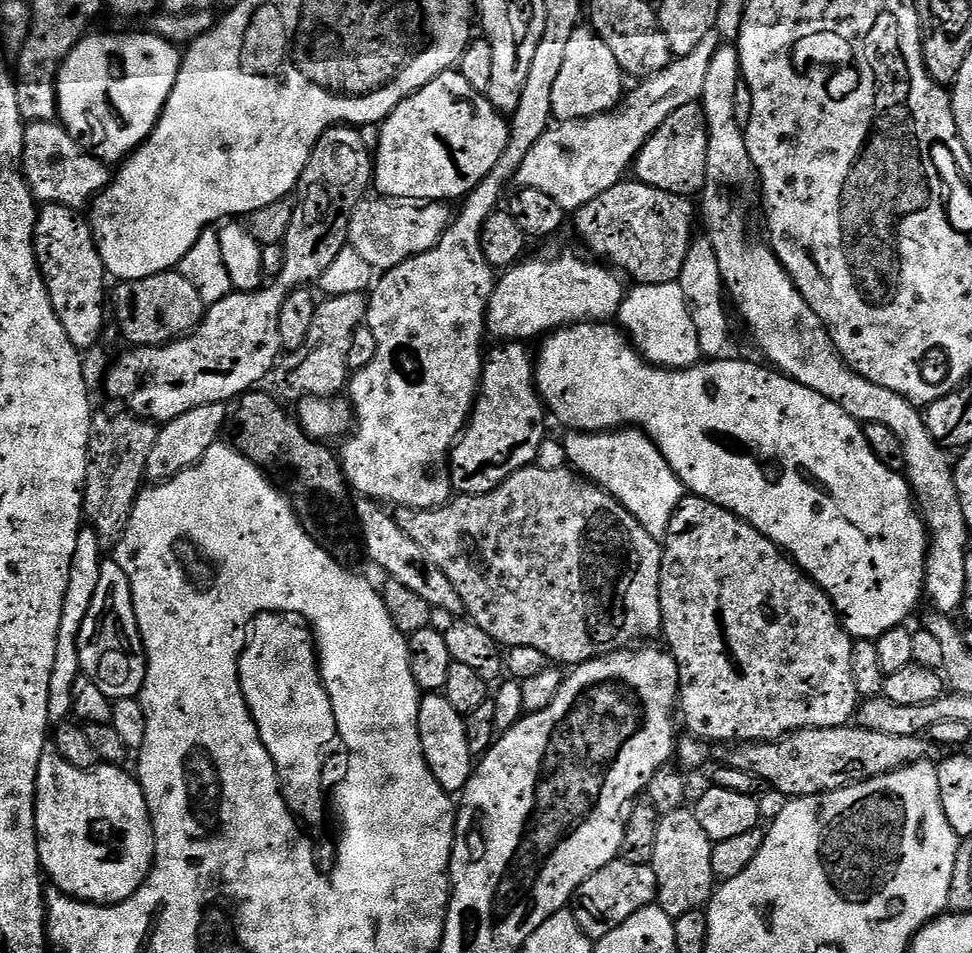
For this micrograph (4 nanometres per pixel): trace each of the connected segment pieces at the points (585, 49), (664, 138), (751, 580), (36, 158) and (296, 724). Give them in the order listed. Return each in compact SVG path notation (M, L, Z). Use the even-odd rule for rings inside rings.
M591 27L577 28L574 38L566 45L566 59L562 71L558 74L554 85L552 114L557 121L585 120L591 116L603 116L613 111L625 95L625 73L620 70L618 58L614 58L614 50L602 42L602 38Z
M698 102L687 103L686 106L676 110L655 131L655 134L646 141L634 161L635 177L641 184L654 186L655 189L666 190L667 193L689 198L695 197L703 191L705 186L707 150L709 150L709 134L704 108Z
M685 495L678 506L674 518L670 518L670 530L662 541L662 566L660 567L660 605L662 606L662 640L665 640L667 651L672 653L680 675L678 693L678 712L684 715L687 731L697 740L709 745L724 744L761 744L763 740L781 740L791 732L803 728L843 728L848 720L857 715L858 697L854 690L854 678L850 674L850 654L853 637L849 636L831 598L821 590L810 577L780 551L779 546L770 542L754 526L750 526L730 510L710 502L704 496Z
M34 122L25 127L22 171L33 200L41 205L61 204L77 210L87 209L110 179L109 165L93 156L59 122Z
M263 612L252 622L248 643L244 646L244 653L240 656L240 685L243 696L246 698L248 709L254 718L255 725L258 726L259 737L262 738L263 745L266 746L267 753L270 754L271 761L275 764L275 773L278 774L280 793L287 808L291 810L293 816L307 827L318 825L324 818L324 796L322 794L322 752L324 748L335 743L338 733L336 730L336 719L334 718L333 704L329 701L329 694L325 690L319 668L318 649L314 643L314 637L307 627L299 619L282 612Z

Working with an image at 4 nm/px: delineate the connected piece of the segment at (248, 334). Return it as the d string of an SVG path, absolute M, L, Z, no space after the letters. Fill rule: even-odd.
M337 126L328 128L322 134L322 138L318 138L318 142L314 146L314 150L310 154L310 158L306 162L306 166L300 175L300 181L296 183L294 193L294 203L292 206L292 217L290 218L290 230L286 230L284 235L284 265L282 270L267 286L258 288L255 292L238 292L231 291L228 296L222 298L221 301L207 305L203 320L200 321L199 328L195 332L190 332L186 336L181 336L179 340L173 340L170 344L161 344L154 348L146 348L143 346L133 347L132 352L128 352L125 356L120 356L116 360L116 365L108 372L108 377L104 380L104 388L117 400L117 405L123 406L127 411L134 413L141 418L147 418L153 422L167 422L178 418L178 414L186 414L186 410L194 410L198 406L206 406L207 404L223 404L232 402L241 394L253 391L264 380L264 375L271 373L275 369L278 361L282 356L282 345L280 343L280 311L282 310L282 302L286 302L286 298L296 288L302 288L311 285L313 282L319 282L322 274L326 274L328 267L334 262L334 258L338 258L338 254L342 254L342 250L349 247L348 227L350 226L350 218L352 212L360 204L361 200L369 195L370 189L374 184L374 160L370 155L370 149L362 144L359 137L359 127L356 126Z

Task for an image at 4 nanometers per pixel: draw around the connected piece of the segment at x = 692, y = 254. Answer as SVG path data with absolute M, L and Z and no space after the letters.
M700 234L693 239L678 282L682 286L682 294L686 294L690 318L694 318L694 330L698 330L701 357L723 357L727 353L724 351L728 348L732 332L728 329L728 312L724 309L726 289L722 270L718 270L718 254L714 254L714 246L708 241L707 235Z

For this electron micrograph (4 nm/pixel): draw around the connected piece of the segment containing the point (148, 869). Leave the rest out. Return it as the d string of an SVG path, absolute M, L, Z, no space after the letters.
M45 750L38 766L38 778L36 779L36 841L38 842L38 854L40 855L40 867L43 875L54 883L55 891L62 892L66 896L72 896L75 900L85 900L88 904L121 904L126 898L130 898L146 882L148 875L152 873L152 863L156 861L156 839L152 829L152 815L148 809L148 803L144 797L144 791L139 779L132 776L123 767L114 764L101 763L90 770L78 770L78 766L70 766L54 750Z

